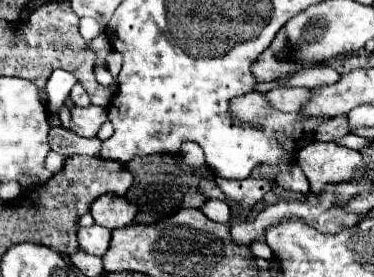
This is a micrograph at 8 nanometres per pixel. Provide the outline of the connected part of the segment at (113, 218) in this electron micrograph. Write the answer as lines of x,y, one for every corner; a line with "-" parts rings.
105,194
105,196
99,196
91,204
89,212
99,226
115,230
115,228
125,228
127,224
131,224
135,218
135,210
137,210
135,202
127,200
125,196

